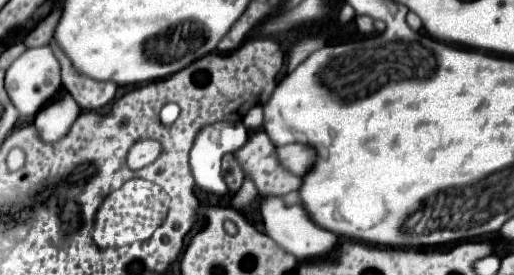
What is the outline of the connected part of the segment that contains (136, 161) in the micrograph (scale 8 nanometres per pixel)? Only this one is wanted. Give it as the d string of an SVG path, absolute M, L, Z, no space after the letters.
M137 141L137 143L129 149L129 155L127 155L127 165L129 165L129 169L141 169L143 159L149 159L149 141L147 141L145 145L141 145L141 141Z

